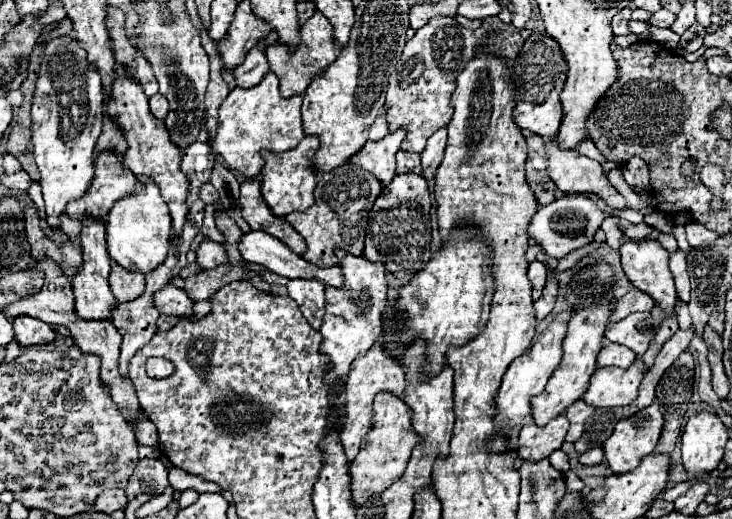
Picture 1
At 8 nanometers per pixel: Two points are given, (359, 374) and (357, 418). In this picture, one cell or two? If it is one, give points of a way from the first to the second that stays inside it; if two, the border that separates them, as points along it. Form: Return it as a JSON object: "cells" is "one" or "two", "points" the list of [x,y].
{"cells":"one","points":[[365,387],[360,418]]}

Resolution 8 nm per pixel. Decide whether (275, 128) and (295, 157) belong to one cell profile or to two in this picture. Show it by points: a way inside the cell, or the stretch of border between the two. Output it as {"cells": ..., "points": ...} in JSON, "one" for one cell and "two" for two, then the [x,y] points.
{"cells":"two","points":[[265,162],[262,154],[265,149],[270,149],[273,153],[282,153],[290,150],[291,147],[296,147],[304,139],[304,136],[307,135]]}

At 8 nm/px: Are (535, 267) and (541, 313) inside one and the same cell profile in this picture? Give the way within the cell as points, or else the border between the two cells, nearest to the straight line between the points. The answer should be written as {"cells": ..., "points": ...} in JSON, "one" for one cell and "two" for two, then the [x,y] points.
{"cells":"two","points":[[533,301],[536,301],[538,300],[538,298],[542,297],[544,286],[547,284],[548,269]]}

